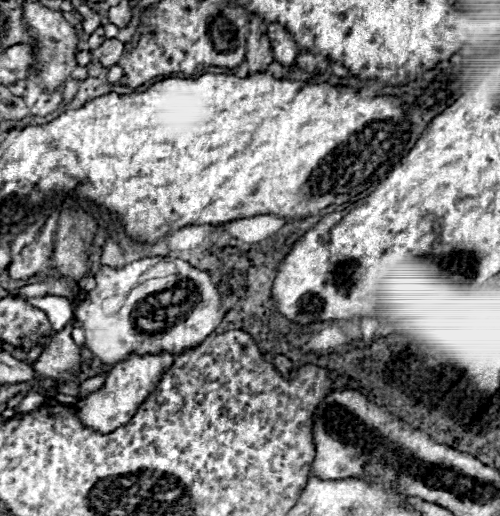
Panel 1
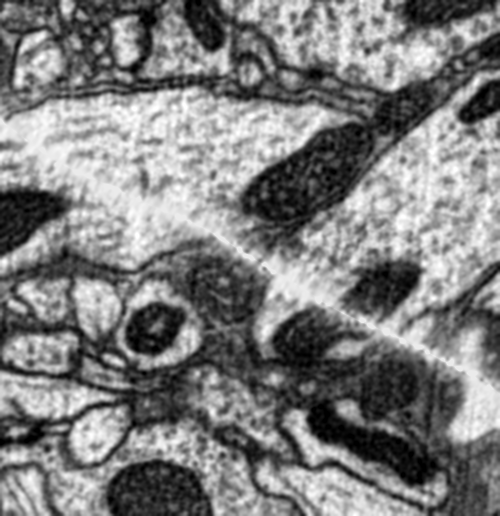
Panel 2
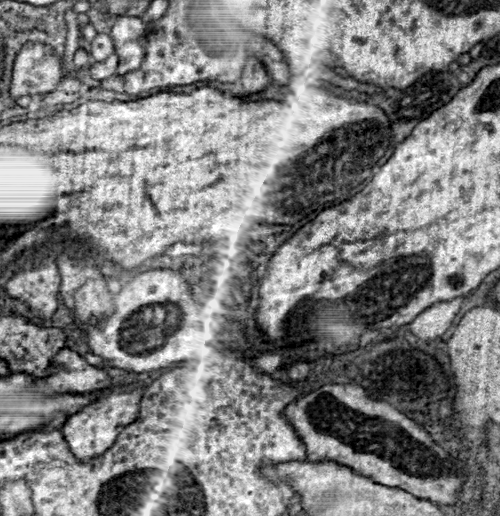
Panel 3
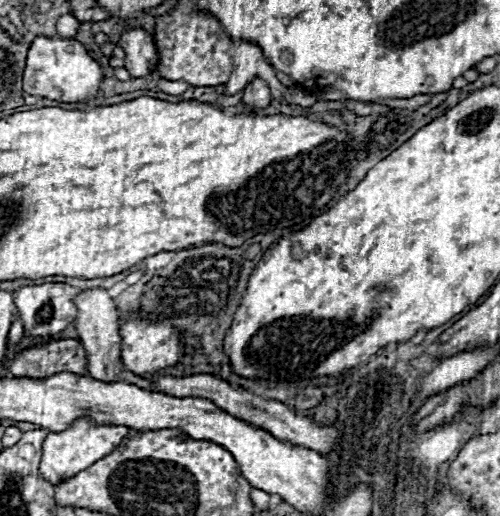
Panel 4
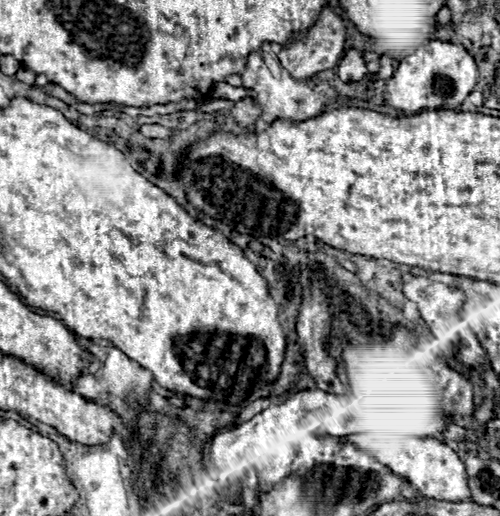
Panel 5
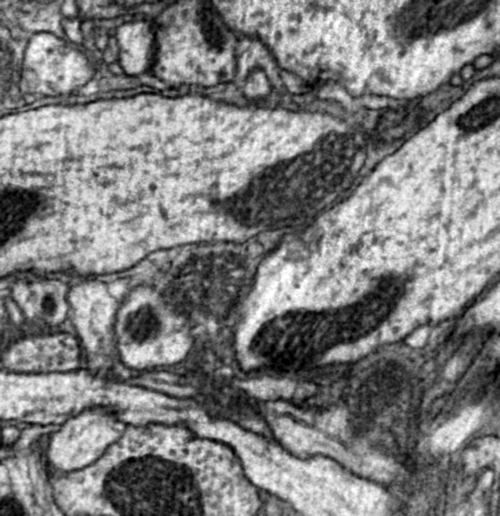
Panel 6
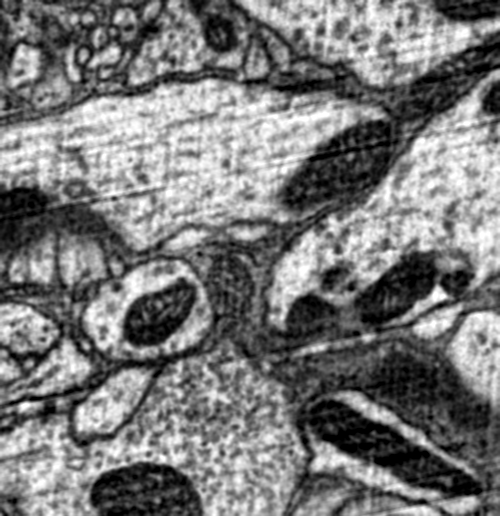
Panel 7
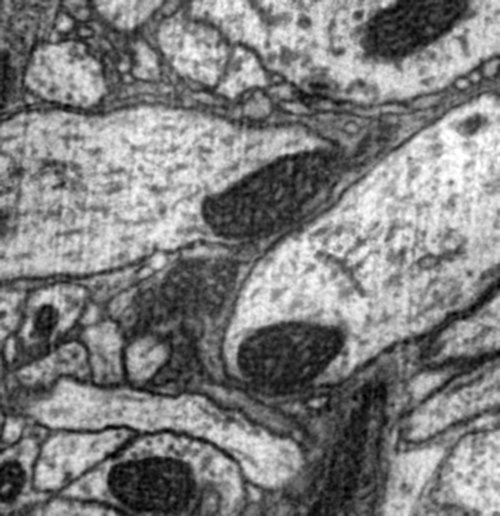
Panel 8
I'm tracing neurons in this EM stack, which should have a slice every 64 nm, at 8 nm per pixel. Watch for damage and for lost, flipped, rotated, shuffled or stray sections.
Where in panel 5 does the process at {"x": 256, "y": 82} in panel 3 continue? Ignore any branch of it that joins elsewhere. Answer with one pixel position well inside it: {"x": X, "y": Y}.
{"x": 246, "y": 112}

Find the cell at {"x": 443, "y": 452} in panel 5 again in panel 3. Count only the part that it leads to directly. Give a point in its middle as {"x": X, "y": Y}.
{"x": 91, "y": 433}

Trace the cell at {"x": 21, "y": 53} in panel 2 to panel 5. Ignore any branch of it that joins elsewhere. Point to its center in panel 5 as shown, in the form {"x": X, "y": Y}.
{"x": 439, "y": 75}

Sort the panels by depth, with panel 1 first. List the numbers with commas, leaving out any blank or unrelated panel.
1, 7, 3, 2, 6, 4, 8, 5

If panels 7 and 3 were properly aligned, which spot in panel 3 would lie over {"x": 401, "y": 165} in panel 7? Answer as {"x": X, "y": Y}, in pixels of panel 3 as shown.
{"x": 403, "y": 158}

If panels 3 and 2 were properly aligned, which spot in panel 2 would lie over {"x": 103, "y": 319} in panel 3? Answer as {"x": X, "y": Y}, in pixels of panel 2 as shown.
{"x": 111, "y": 316}

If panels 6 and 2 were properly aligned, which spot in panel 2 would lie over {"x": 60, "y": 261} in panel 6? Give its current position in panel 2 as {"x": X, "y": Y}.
{"x": 66, "y": 265}

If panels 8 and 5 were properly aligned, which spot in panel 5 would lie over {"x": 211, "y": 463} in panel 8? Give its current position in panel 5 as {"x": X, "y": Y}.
{"x": 283, "y": 465}

